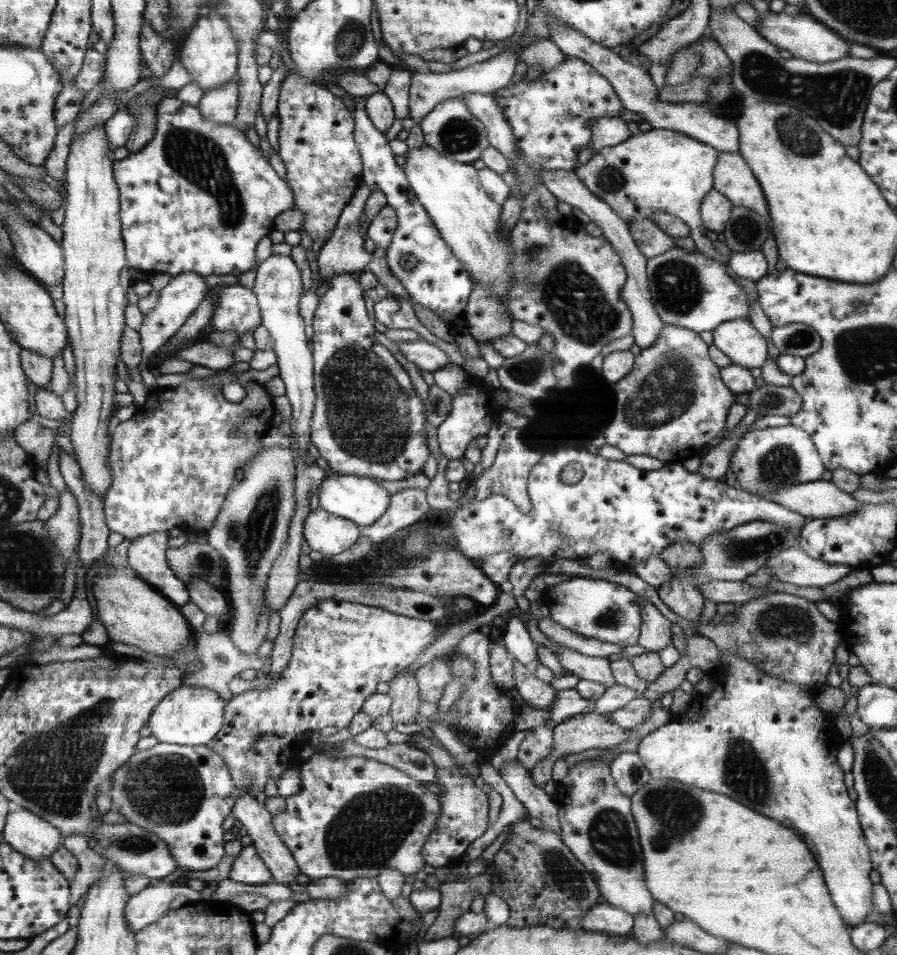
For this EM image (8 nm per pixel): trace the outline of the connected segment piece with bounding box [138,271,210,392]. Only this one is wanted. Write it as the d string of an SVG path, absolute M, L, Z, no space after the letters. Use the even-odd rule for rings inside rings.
M192 271L181 272L180 275L173 276L168 285L160 290L157 305L143 318L144 322L139 330L143 346L143 359L138 367L142 374L143 383L150 392L159 389L157 378L150 372L150 361L155 357L156 351L160 350L169 341L169 338L176 334L176 331L192 314L199 302L207 295L209 289L204 275Z

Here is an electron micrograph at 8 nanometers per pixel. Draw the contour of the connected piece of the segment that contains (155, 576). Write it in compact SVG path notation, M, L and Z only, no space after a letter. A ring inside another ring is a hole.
M155 533L133 539L128 551L130 569L136 577L149 582L171 602L184 607L192 597L188 585L178 580L168 566L166 551L170 534Z

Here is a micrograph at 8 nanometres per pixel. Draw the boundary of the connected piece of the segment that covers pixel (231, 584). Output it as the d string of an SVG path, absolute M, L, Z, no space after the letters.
M291 447L262 449L229 490L217 523L207 532L209 545L219 552L228 568L228 590L234 608L228 631L230 640L242 654L257 655L258 646L264 642L270 626L264 595L270 568L287 541L290 520L294 516L294 479Z

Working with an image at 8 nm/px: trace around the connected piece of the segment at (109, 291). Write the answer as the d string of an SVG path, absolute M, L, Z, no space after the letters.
M97 124L90 132L85 132L80 138L74 140L70 147L66 174L65 187L69 195L66 219L62 224L64 230L62 243L65 247L67 275L62 300L66 308L65 319L69 324L71 346L76 355L76 386L78 386L78 401L80 401L80 408L75 413L74 424L69 434L73 441L75 458L82 464L87 485L105 503L115 479L110 457L113 456L113 434L118 424L115 412L120 408L116 405L116 396L118 396L116 380L120 374L118 362L123 358L124 335L129 327L126 320L126 312L130 304L128 294L135 286L123 232L121 186L118 185L107 124Z

